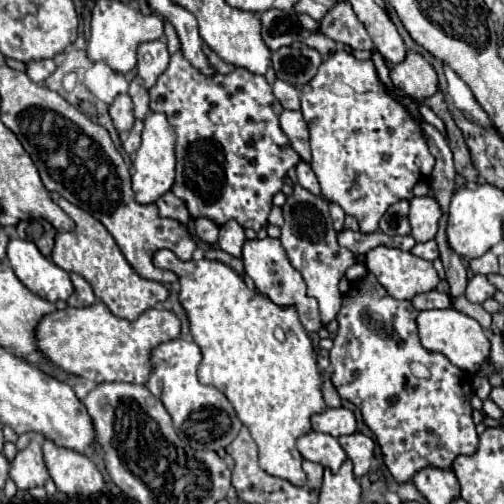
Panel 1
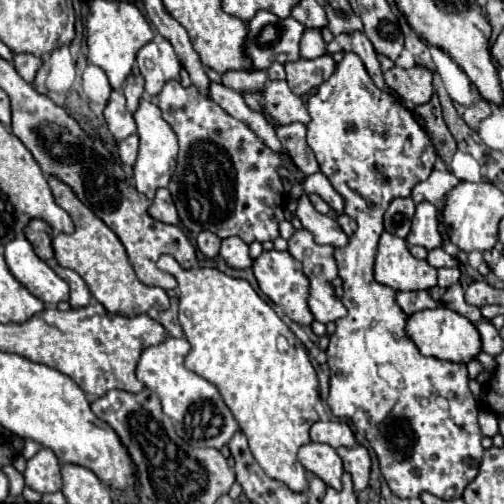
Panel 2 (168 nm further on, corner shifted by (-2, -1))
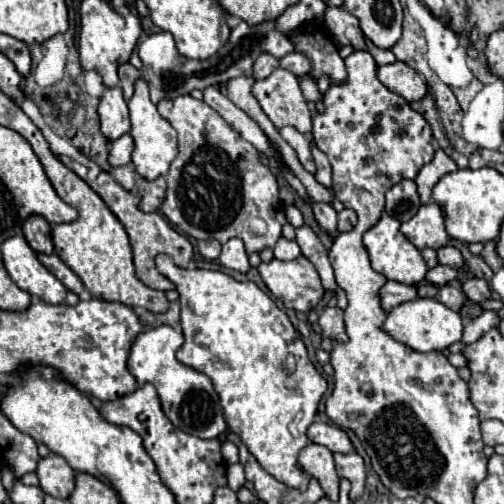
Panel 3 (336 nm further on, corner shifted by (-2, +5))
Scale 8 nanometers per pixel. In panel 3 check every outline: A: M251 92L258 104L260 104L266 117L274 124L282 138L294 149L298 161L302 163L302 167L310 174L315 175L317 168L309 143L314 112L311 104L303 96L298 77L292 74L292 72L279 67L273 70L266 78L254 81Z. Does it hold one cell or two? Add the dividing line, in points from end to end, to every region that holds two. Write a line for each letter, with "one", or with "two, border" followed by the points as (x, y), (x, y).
A: two, border (278, 130), (281, 127), (291, 126), (309, 136)

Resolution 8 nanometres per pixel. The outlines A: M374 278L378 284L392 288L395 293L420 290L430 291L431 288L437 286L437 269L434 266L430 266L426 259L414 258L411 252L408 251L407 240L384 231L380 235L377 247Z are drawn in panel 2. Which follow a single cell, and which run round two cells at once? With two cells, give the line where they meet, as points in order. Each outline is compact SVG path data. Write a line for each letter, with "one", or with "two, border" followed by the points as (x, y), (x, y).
A: one

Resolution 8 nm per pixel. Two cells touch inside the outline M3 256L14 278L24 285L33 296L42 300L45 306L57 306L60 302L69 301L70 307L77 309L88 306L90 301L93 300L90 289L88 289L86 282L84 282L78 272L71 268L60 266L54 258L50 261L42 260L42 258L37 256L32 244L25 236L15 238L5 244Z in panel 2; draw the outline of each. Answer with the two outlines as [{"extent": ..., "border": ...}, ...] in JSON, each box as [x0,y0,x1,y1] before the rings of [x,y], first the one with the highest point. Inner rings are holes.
[{"extent":[3,236,70,306],"border":[[[25,236],[5,244],[3,256],[14,278],[45,306],[69,301],[70,288],[66,281],[54,272],[47,261],[37,256]]]},{"extent":[47,258,93,309],"border":[[[54,258],[47,261],[47,264],[49,264],[54,269],[54,272],[62,277],[62,280],[65,280],[68,284],[68,287],[70,288],[70,307],[75,309],[84,308],[84,306],[90,304],[90,301],[93,300],[93,296],[90,289],[88,289],[86,282],[84,282],[78,272],[71,268],[60,266]]]}]

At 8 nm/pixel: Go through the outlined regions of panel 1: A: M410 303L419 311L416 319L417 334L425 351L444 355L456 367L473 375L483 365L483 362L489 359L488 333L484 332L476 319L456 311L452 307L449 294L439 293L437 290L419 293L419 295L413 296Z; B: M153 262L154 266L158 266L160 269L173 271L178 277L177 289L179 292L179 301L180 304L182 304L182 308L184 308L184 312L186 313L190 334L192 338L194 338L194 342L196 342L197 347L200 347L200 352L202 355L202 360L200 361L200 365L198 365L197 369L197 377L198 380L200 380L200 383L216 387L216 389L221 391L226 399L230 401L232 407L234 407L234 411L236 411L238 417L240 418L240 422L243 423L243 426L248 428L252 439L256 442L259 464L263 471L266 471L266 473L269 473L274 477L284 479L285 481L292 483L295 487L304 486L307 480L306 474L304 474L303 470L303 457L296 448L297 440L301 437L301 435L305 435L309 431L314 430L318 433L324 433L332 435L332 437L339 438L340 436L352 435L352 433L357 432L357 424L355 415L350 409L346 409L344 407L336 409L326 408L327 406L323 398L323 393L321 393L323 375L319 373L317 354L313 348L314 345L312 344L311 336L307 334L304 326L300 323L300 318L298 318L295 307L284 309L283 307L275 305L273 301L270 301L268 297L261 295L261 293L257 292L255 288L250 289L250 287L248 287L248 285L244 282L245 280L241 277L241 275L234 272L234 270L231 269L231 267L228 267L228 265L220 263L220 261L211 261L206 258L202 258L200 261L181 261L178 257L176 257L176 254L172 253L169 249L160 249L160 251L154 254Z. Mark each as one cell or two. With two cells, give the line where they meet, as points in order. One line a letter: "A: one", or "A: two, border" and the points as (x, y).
A: two, border (451, 307), (435, 308), (419, 311)
B: two, border (327, 409), (315, 413), (310, 418), (311, 429)

